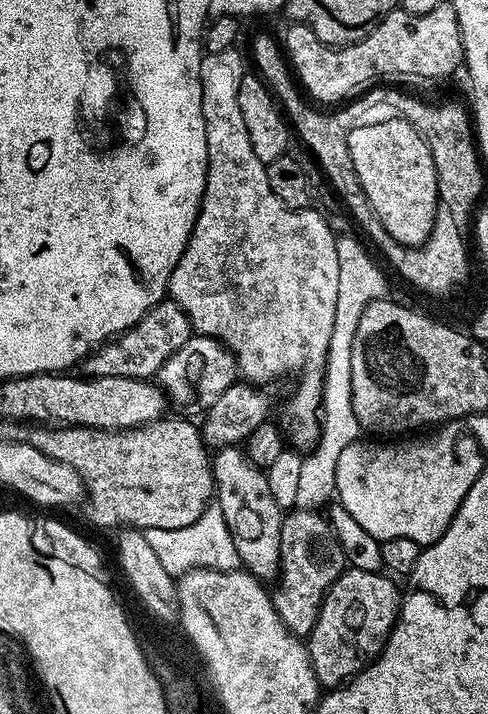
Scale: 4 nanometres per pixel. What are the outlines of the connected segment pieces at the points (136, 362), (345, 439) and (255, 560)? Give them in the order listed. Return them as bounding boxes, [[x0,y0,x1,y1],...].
[[82,298,193,380],[296,236,388,511],[212,447,282,581]]

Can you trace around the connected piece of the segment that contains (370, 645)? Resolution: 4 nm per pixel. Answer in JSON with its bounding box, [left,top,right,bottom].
[306,567,402,690]

